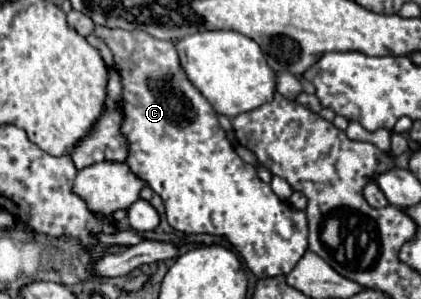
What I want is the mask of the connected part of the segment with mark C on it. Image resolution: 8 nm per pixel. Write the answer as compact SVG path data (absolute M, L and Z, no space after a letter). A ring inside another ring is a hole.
M95 27L95 35L101 37L109 49L113 51L113 57L115 57L115 67L121 75L121 81L123 81L123 135L129 139L129 157L127 157L127 165L129 169L139 177L143 179L165 203L165 215L167 215L167 221L173 229L181 231L181 233L187 233L187 235L197 235L197 233L209 233L209 235L219 235L223 237L239 255L241 259L245 261L245 265L253 271L253 275L257 279L265 279L265 277L275 277L275 275L287 275L295 265L297 261L303 257L303 253L307 251L307 235L309 235L309 229L307 229L307 217L305 217L305 211L299 211L295 207L291 207L291 203L279 199L271 185L269 183L263 183L257 175L257 169L245 161L239 159L239 155L233 151L231 143L227 141L225 137L225 131L221 129L219 125L219 119L217 119L217 113L215 109L209 105L209 101L187 81L181 65L179 65L179 57L177 57L177 51L175 51L175 45L173 41L161 41L161 39L155 39L151 35L147 35L145 31L125 31L125 29L107 29L107 27Z

